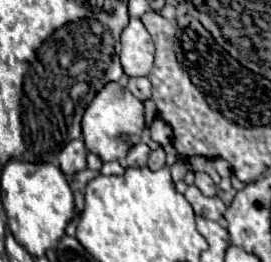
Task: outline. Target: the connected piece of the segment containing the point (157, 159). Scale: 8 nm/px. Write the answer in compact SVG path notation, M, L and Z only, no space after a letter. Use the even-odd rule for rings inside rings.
M159 147L157 151L151 151L147 167L149 167L149 169L153 169L153 171L157 171L157 169L165 167L165 153L163 153L163 149L161 149L161 147Z

